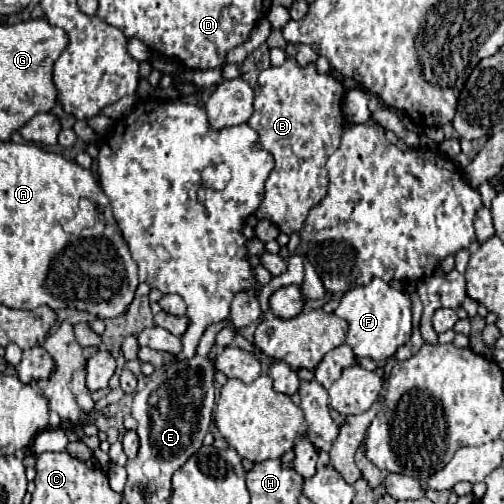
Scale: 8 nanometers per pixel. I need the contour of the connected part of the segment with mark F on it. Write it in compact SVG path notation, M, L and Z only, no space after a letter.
M372 279L372 283L366 287L356 287L346 291L334 313L348 321L346 345L350 345L350 349L358 357L370 357L374 361L382 361L392 357L398 347L410 341L412 333L410 297L402 291L396 291L382 279Z

